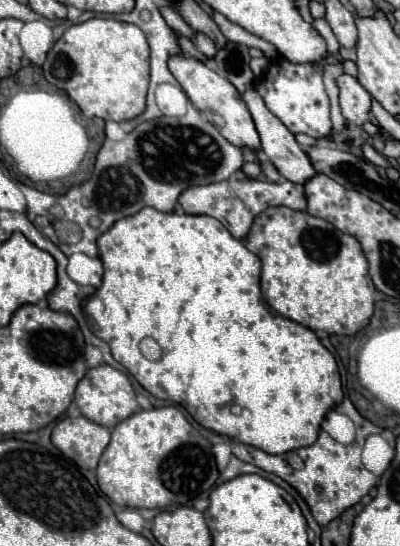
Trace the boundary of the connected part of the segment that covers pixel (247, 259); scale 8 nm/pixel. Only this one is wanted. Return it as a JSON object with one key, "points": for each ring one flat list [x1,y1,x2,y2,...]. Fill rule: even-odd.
{"points":[[150,206,142,208,140,212,136,212,132,216,126,216,126,218,120,218,118,222,114,222,108,232,98,236,96,244,100,250,98,258,104,264,104,278,102,278,102,286,88,298,88,304,84,306,86,322,88,322,88,328,100,340,108,342,114,360,120,362,142,384,144,390,148,390,152,396,156,396,160,400,172,400,172,402,184,406,190,412,190,416,204,428,220,432,230,438,236,438,242,444,256,446,268,454,284,454,284,452,290,452,290,450,296,450,302,446,312,446,316,442,318,430,320,430,320,424,322,424,326,412,332,408,332,404,340,402,344,396,340,376,338,376,338,366,336,366,334,356,322,346,322,342,310,328,304,328,302,324,296,324,294,320,274,314,264,304,262,294,260,294,260,258,256,254,252,254,240,240,236,240,212,216,204,216,204,214,192,216,192,214,176,214,176,212,166,214,166,212,160,212],[146,336,152,336,162,348,162,358,156,362,144,358,142,352,138,350,138,342]]}

